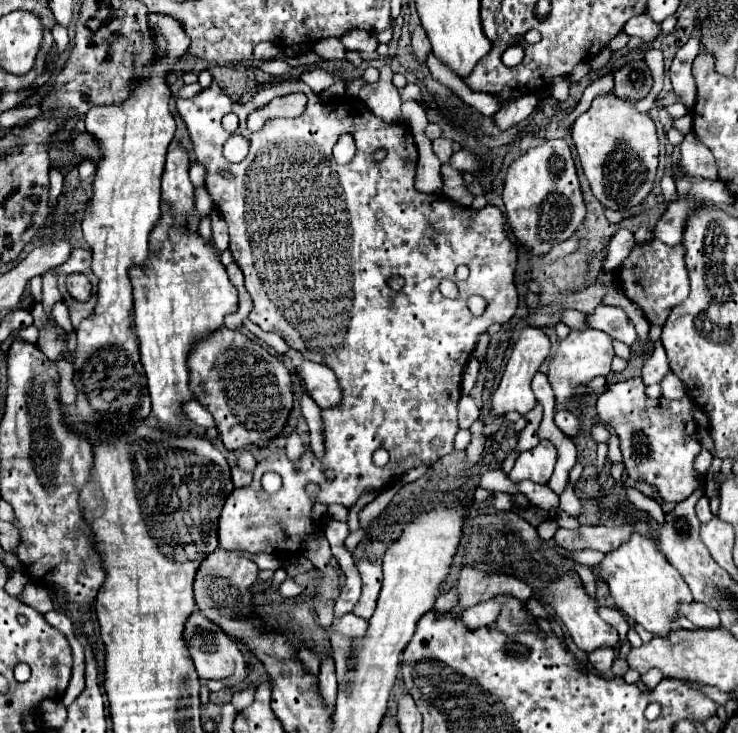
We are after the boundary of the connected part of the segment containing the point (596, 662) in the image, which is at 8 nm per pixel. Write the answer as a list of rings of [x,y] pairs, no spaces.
[[[610,647],[596,649],[596,651],[588,653],[588,661],[592,663],[592,667],[594,667],[598,673],[608,675],[610,669],[612,669],[612,663],[614,663],[614,649],[610,649]]]

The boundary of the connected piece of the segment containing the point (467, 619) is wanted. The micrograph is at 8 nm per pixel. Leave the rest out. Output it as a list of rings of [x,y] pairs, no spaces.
[[[492,601],[492,603],[480,603],[480,605],[474,605],[474,607],[466,609],[464,617],[460,617],[460,619],[468,629],[476,631],[480,627],[490,625],[498,617],[498,613],[500,613],[500,603]]]

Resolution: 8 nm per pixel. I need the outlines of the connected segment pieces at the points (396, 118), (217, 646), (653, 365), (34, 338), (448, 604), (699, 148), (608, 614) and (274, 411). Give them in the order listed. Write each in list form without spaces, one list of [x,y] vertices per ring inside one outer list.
[[[384,67],[380,71],[380,81],[372,83],[364,89],[366,97],[360,97],[366,107],[380,119],[384,119],[386,123],[404,123],[402,115],[400,115],[400,97],[396,87],[392,85],[392,73],[390,67]]]
[[[194,611],[184,627],[184,643],[190,651],[190,657],[196,665],[200,679],[228,679],[230,687],[236,687],[246,677],[246,663],[234,641],[212,621],[204,619],[200,611]]]
[[[659,340],[655,343],[652,357],[642,367],[642,379],[644,379],[646,385],[660,383],[666,377],[668,371],[670,371],[670,365],[668,365],[668,359],[666,359],[666,352],[664,347],[662,347],[662,342]]]
[[[31,325],[31,326],[22,327],[18,330],[13,331],[10,334],[9,339],[13,341],[16,338],[21,338],[37,346],[38,337],[39,337],[39,331],[34,325]]]
[[[446,589],[440,593],[440,597],[436,599],[436,605],[434,605],[434,611],[438,611],[438,615],[442,613],[448,613],[452,607],[454,607],[454,601],[456,601],[456,591],[452,589]]]
[[[688,133],[680,145],[680,169],[688,177],[718,179],[712,153],[706,145],[696,141],[694,133]]]
[[[599,605],[598,613],[604,621],[617,629],[619,641],[620,643],[623,643],[626,640],[628,631],[630,629],[625,616],[623,616],[623,613],[616,608],[611,609],[609,607]]]
[[[222,327],[218,333],[208,337],[206,341],[198,341],[188,359],[190,389],[192,389],[194,397],[214,415],[222,443],[230,451],[244,449],[250,443],[260,445],[260,447],[266,445],[268,439],[276,437],[282,431],[282,427],[288,419],[288,413],[292,409],[292,401],[294,401],[292,389],[290,389],[290,385],[292,385],[290,371],[284,367],[284,363],[278,357],[270,355],[264,347],[248,345],[246,341],[252,341],[252,339],[240,331],[230,331],[230,329]]]

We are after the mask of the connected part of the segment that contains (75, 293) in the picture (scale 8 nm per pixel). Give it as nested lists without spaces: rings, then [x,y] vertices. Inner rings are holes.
[[[81,273],[69,275],[66,279],[66,287],[70,291],[70,295],[80,301],[86,301],[90,297],[90,283]]]

